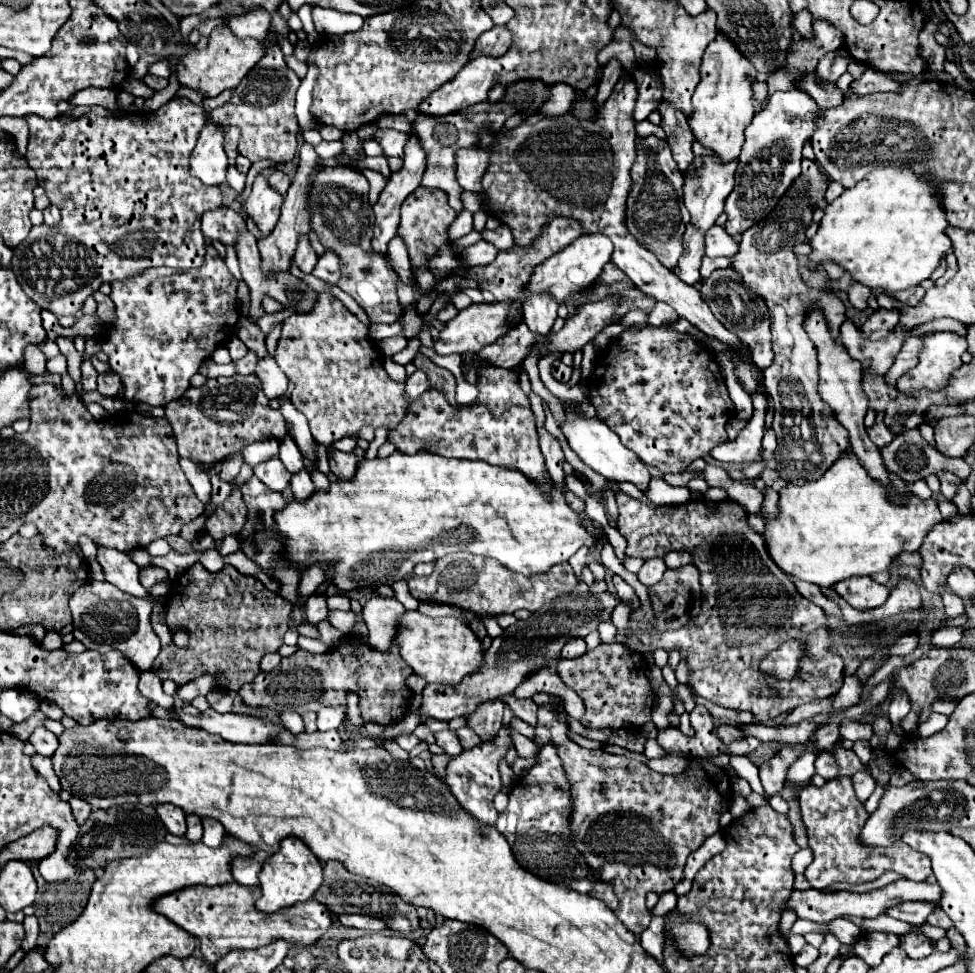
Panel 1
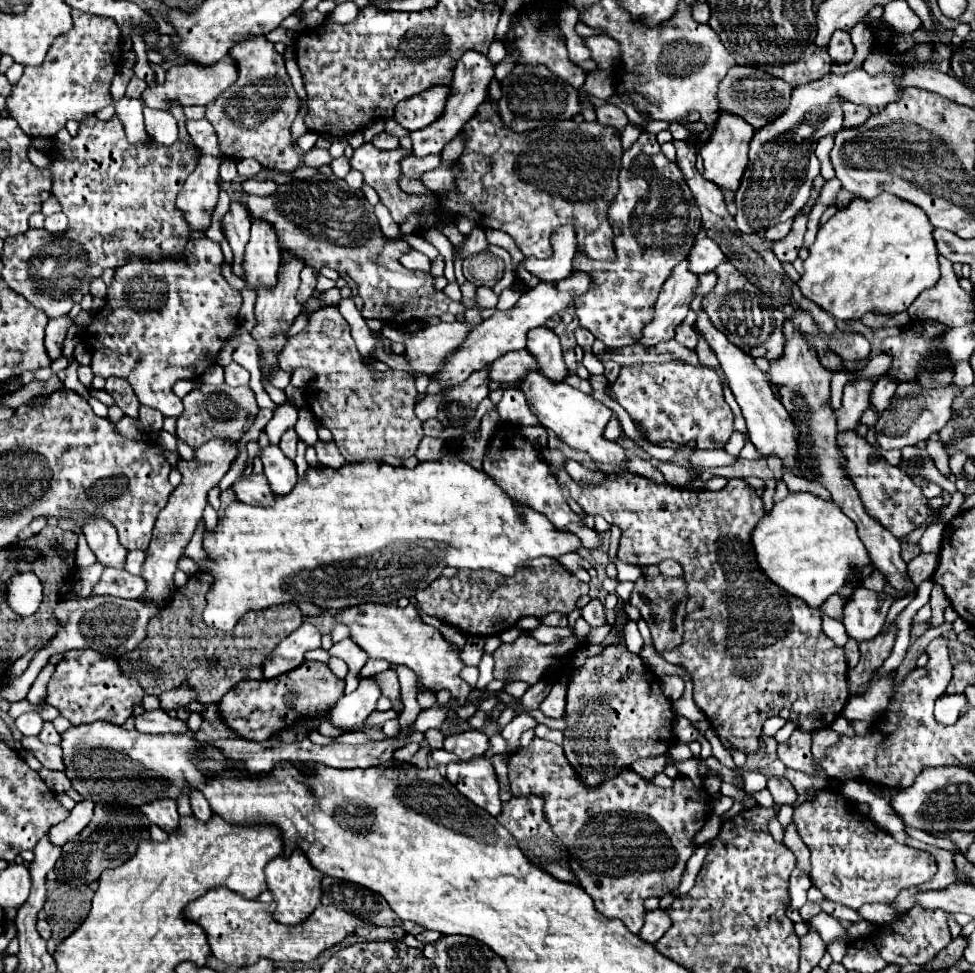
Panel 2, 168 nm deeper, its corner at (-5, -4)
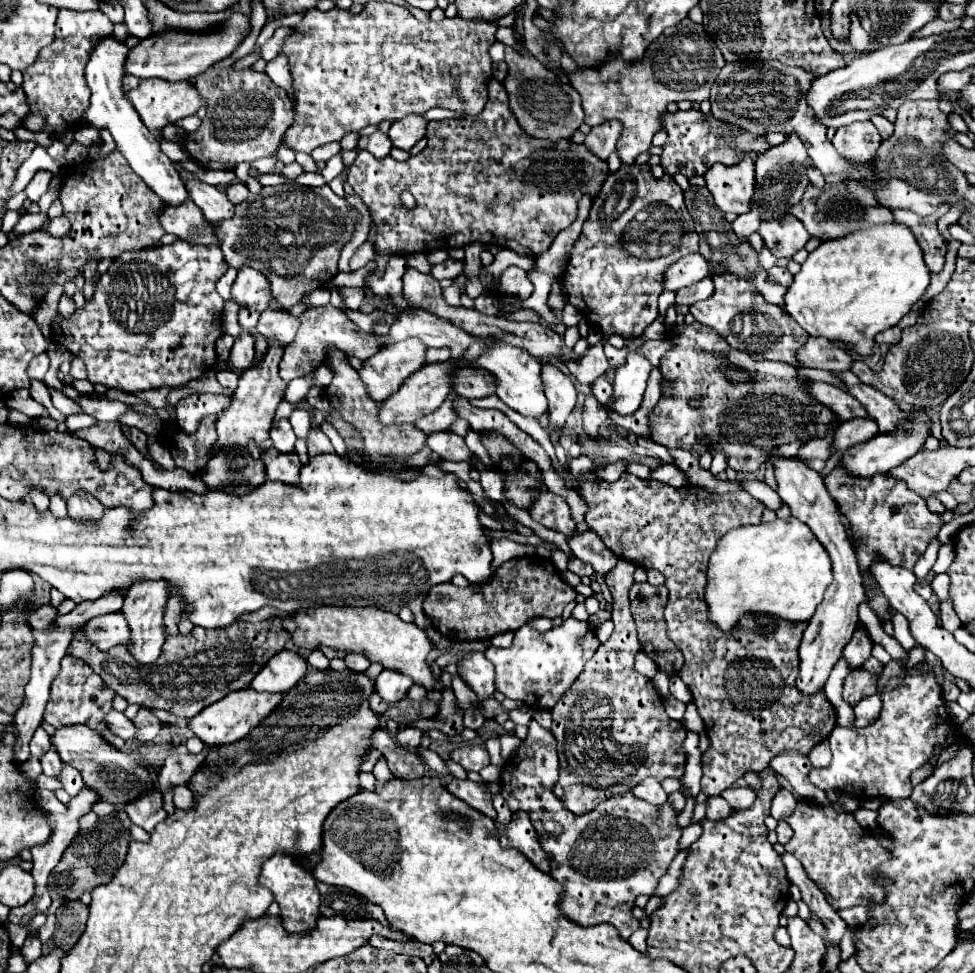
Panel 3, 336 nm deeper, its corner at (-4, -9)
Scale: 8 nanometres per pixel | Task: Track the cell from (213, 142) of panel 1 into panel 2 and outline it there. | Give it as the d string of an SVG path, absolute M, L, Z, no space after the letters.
M201 155L199 165L187 177L177 195L177 209L183 213L191 231L207 231L219 199L219 157Z

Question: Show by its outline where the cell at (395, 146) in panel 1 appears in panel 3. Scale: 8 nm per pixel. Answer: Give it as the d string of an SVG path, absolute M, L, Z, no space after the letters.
M374 132L374 134L370 134L370 136L362 136L362 138L358 140L358 148L360 148L360 150L368 150L368 152L370 152L372 156L376 156L376 158L386 158L386 156L390 154L392 144L390 144L390 138L388 138L386 134Z

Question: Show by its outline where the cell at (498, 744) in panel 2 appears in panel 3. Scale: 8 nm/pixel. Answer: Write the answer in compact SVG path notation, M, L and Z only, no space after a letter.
M500 735L501 757L506 762L517 752L522 740L515 735Z

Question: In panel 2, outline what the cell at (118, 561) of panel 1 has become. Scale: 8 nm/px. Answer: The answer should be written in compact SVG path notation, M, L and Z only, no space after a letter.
M95 517L95 519L85 521L83 535L99 563L103 563L107 567L123 569L127 551L125 551L125 547L121 547L121 543L117 539L117 529L107 519Z

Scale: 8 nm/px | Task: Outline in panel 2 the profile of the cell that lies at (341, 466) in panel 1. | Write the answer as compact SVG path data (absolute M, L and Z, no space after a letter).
M317 441L313 447L315 447L315 451L317 451L317 459L319 459L319 463L323 463L325 467L339 469L341 465L345 465L343 455L339 453L339 449L335 447L335 443L333 443L333 441L329 441L329 443Z

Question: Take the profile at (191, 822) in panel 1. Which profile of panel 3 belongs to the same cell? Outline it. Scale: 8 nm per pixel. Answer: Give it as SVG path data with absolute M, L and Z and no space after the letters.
M204 746L202 752L198 754L192 754L192 752L186 752L186 754L172 754L166 758L164 766L160 768L158 772L158 784L160 784L160 792L164 796L164 810L170 814L172 810L176 810L174 806L174 788L178 784L190 784L194 772L198 772L198 764L202 764L202 760L210 754L210 752L216 752L216 746Z

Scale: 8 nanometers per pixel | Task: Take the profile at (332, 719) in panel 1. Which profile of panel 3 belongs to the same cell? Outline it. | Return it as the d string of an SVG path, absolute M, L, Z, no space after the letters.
M382 670L380 676L374 680L374 688L378 692L378 696L384 702L398 702L406 696L408 688L412 686L408 676L402 676L398 672L392 670Z

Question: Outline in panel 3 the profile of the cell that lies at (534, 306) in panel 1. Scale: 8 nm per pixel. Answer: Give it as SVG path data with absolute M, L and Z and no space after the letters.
M542 362L542 382L544 382L544 394L548 398L548 408L550 408L550 428L558 430L564 426L568 414L574 410L576 404L576 388L574 380L560 372L550 362Z

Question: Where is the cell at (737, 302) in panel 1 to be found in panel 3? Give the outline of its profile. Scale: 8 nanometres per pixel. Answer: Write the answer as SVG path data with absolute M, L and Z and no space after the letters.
M736 274L714 276L714 286L716 290L708 300L690 306L690 314L700 324L714 328L732 348L750 354L754 360L774 360L794 364L794 368L800 366L798 360L794 360L794 352L798 352L798 348L802 348L810 336L802 332L798 322L794 322L778 306L768 304L750 282L738 278Z

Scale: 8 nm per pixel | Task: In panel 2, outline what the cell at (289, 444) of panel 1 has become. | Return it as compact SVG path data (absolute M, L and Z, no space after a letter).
M289 427L285 433L283 433L283 437L281 437L281 441L279 441L279 449L289 457L289 459L293 459L295 457L295 447L297 447L297 433L295 433L295 429L293 427Z

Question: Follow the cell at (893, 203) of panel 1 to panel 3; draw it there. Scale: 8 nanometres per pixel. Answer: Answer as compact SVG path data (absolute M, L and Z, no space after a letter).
M902 222L876 224L822 242L814 252L810 252L806 262L802 264L802 270L794 276L794 282L784 296L784 308L810 336L842 340L846 350L852 350L860 358L866 358L872 354L874 336L886 328L896 326L898 320L910 312L912 304L922 298L928 284L930 268L924 262L924 252L914 232Z

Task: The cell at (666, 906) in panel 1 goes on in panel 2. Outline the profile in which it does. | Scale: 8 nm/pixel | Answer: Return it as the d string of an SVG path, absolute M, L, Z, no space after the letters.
M659 909L649 911L645 915L645 925L641 927L639 937L647 943L657 943L657 939L667 931L667 927L669 927L669 919L665 911L659 911Z

